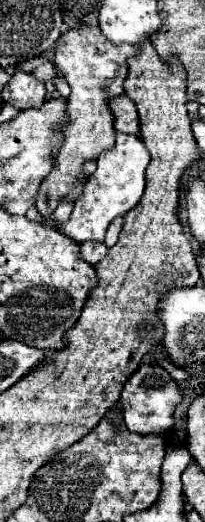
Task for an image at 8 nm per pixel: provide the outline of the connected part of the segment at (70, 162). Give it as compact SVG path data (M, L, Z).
M74 27L68 29L60 41L56 41L54 65L68 81L72 93L66 101L68 125L62 127L64 142L54 157L50 175L42 181L36 197L36 209L42 217L50 217L62 199L76 201L84 189L82 163L96 159L104 149L110 149L116 137L114 115L110 103L124 93L124 79L128 75L128 57L134 57L138 49L134 45L112 45L100 31L100 27Z

